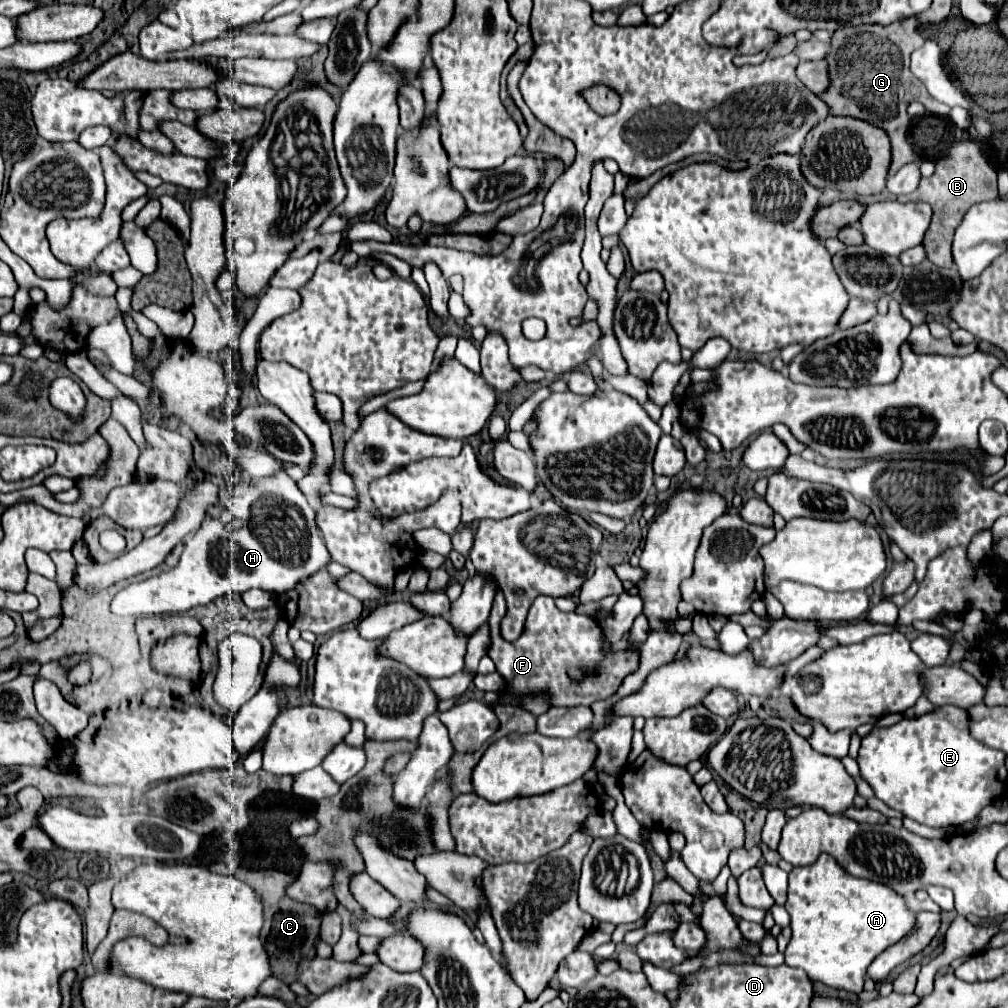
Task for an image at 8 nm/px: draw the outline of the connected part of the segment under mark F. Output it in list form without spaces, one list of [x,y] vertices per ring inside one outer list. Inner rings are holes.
[[[500,589],[497,590],[495,600],[489,615],[491,622],[491,646],[489,658],[495,662],[497,672],[505,678],[507,688],[511,692],[531,692],[531,690],[549,690],[553,706],[591,706],[595,700],[609,698],[617,692],[621,680],[635,672],[639,666],[639,654],[621,650],[617,654],[603,656],[603,646],[609,642],[603,638],[599,624],[593,618],[579,616],[575,612],[561,612],[551,596],[539,596],[533,600],[525,628],[515,642],[507,642],[501,636],[501,618],[506,614],[506,602]],[[583,666],[589,668],[591,674],[581,684],[575,684],[567,676],[567,668]]]

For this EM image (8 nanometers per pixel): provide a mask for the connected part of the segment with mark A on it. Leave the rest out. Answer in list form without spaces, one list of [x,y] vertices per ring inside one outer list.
[[[821,854],[817,862],[803,868],[793,868],[789,872],[789,900],[785,902],[785,908],[791,916],[791,930],[793,930],[791,942],[785,950],[785,964],[805,970],[805,974],[811,980],[823,982],[825,986],[831,988],[843,988],[855,994],[863,990],[867,966],[885,948],[905,938],[915,928],[917,922],[915,912],[907,908],[903,896],[899,896],[895,890],[891,890],[885,884],[851,876],[829,854]]]

